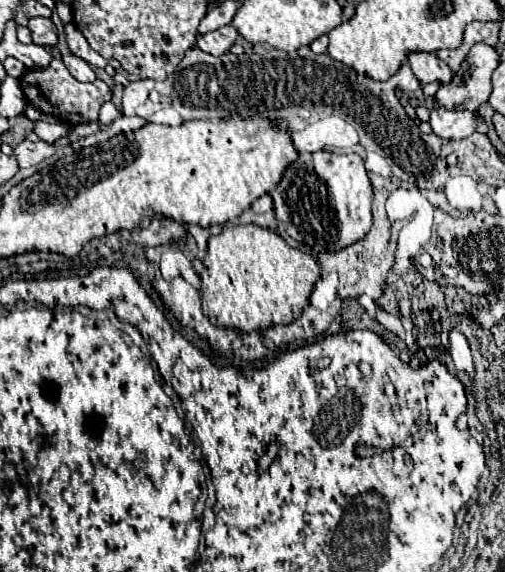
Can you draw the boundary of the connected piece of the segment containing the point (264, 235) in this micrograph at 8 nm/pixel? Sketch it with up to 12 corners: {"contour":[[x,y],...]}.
{"contour":[[255,225],[203,259],[203,315],[245,333],[289,325],[317,259]]}

